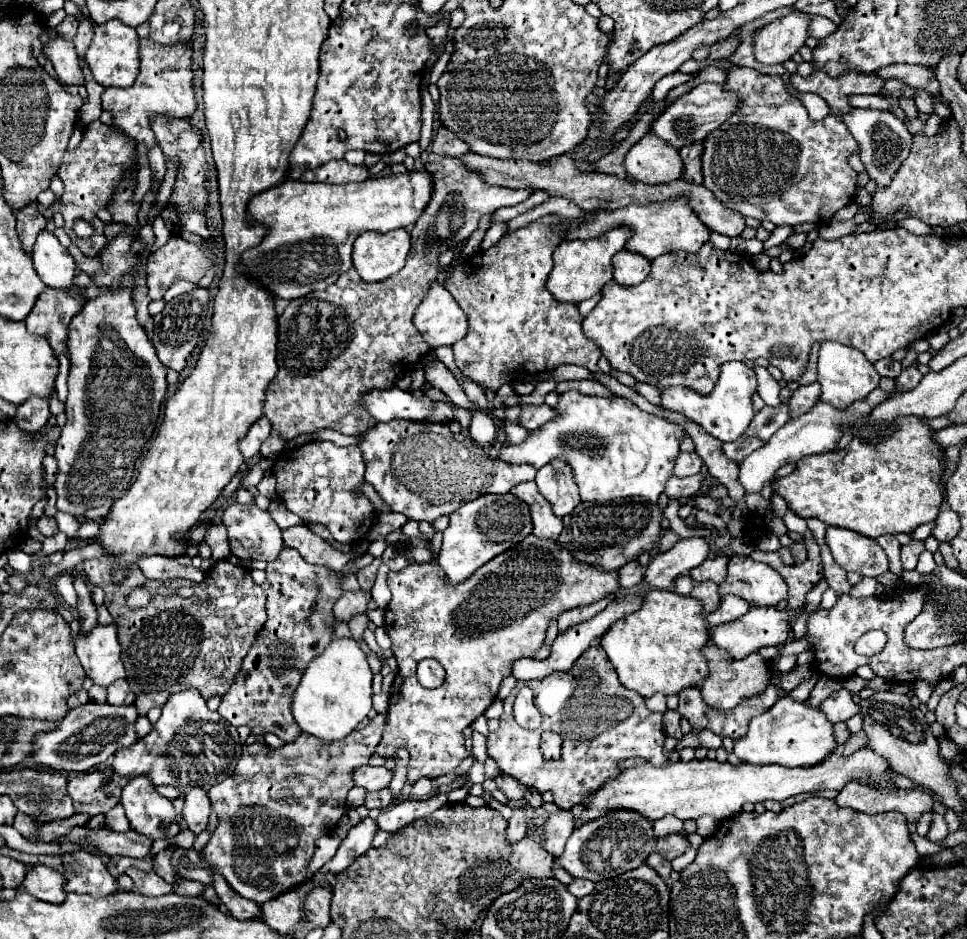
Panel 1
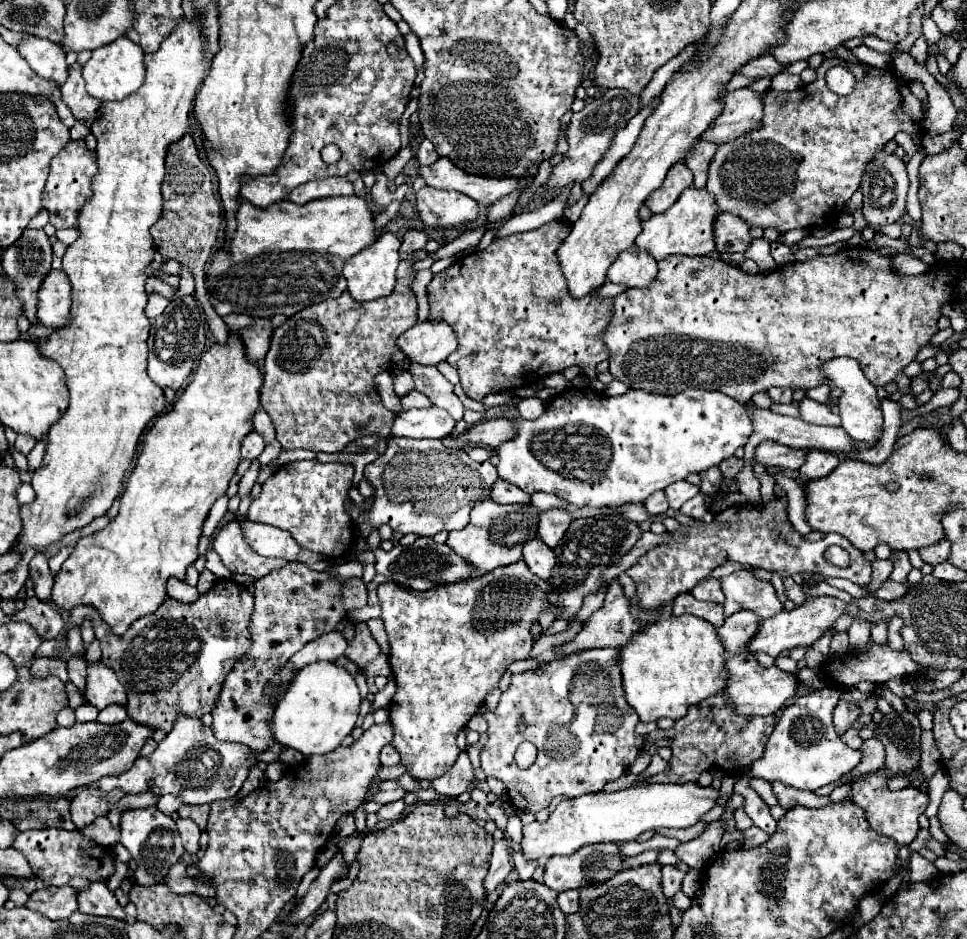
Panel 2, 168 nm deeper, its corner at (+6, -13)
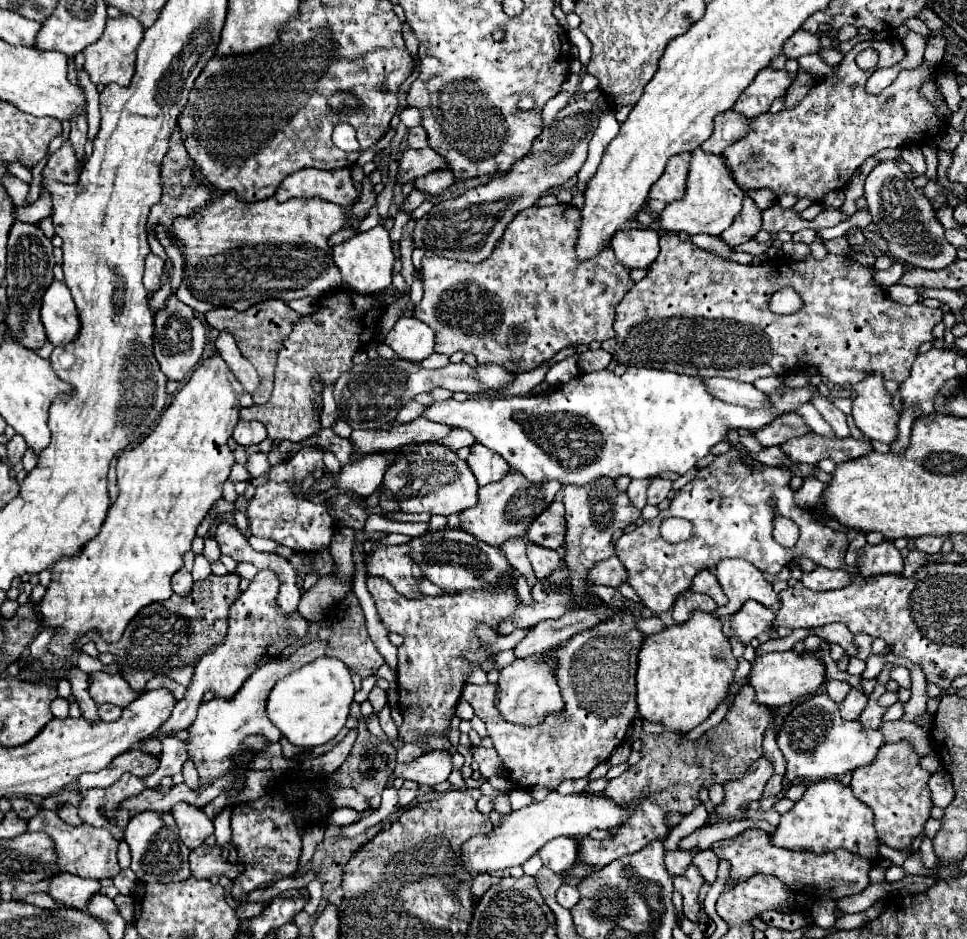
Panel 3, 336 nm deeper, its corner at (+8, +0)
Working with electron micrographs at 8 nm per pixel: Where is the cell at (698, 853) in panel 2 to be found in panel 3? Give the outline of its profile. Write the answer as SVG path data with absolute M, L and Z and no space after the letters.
M760 758L748 768L748 772L744 774L742 780L726 784L724 786L724 792L726 792L724 804L718 806L718 822L724 822L724 820L730 822L730 820L744 818L746 814L740 812L740 806L744 802L760 800L764 786L772 774L774 774L772 764L766 758Z

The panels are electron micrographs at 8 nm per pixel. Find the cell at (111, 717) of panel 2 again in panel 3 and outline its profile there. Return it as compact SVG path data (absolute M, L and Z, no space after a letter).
M102 704L102 706L98 706L98 714L100 714L100 720L114 722L114 720L118 720L122 716L122 708L112 706L112 704Z

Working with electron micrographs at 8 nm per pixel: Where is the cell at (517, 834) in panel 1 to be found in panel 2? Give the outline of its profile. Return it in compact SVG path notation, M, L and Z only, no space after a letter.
M508 837L494 843L492 859L490 859L490 871L486 875L486 893L492 893L512 871L512 853L508 845Z

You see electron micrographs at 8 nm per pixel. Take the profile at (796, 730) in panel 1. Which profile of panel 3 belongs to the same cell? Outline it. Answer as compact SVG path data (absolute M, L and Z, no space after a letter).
M816 694L788 714L778 732L778 746L786 758L790 778L824 780L872 764L878 750L884 746L884 736L880 730L864 728L858 720L842 720L840 710L832 700L826 694Z

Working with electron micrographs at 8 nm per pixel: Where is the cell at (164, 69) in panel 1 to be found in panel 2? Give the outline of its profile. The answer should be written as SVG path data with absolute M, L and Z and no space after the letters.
M208 5L206 7L206 17L198 23L190 23L190 21L184 21L176 27L176 31L172 31L172 35L160 45L160 49L156 53L146 53L144 55L144 63L146 63L146 79L142 83L142 87L128 95L126 99L122 99L120 103L106 103L104 109L102 109L102 121L96 121L92 123L92 133L98 141L98 147L96 147L96 155L98 155L98 175L94 177L92 181L92 191L94 191L94 197L82 207L80 211L80 217L78 217L78 229L80 229L80 237L76 243L72 243L64 257L62 257L62 269L66 271L70 283L72 283L72 309L70 309L70 323L64 325L60 331L52 333L50 335L50 341L46 347L42 347L42 355L46 357L52 357L66 373L66 385L68 385L68 391L70 391L70 401L68 401L68 409L66 413L50 427L48 435L50 435L50 443L46 447L46 455L44 455L44 461L40 465L40 469L36 469L32 473L32 487L36 491L36 499L34 503L30 505L24 505L20 509L20 515L22 515L22 521L24 521L24 529L22 529L22 535L18 537L16 541L16 549L18 553L24 553L24 549L28 545L32 545L36 551L44 551L52 541L58 541L64 533L70 533L74 529L80 529L84 525L88 525L92 519L96 517L102 517L110 505L114 503L114 499L124 491L124 479L126 479L126 473L130 471L132 467L132 459L136 455L136 449L138 449L138 443L140 443L140 435L144 433L144 429L148 427L148 423L162 415L164 409L166 409L166 399L164 399L164 391L160 385L156 385L148 373L146 373L146 361L148 361L148 345L146 345L146 339L148 339L148 331L150 331L150 321L148 317L144 315L144 307L146 307L146 301L148 301L148 295L144 291L144 281L148 277L146 273L146 265L152 261L152 255L154 255L154 245L152 245L152 237L150 237L150 227L152 223L158 221L160 213L162 213L162 193L160 193L160 183L164 179L164 157L166 157L166 151L168 151L168 145L178 141L182 135L188 133L188 115L190 115L190 109L192 109L192 101L194 101L194 95L208 71L208 55L216 53L218 49L218 13L216 13L216 7L214 5Z

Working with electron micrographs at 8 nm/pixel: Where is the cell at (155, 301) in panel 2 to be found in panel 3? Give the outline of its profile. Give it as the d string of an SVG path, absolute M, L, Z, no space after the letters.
M152 252L146 256L146 268L144 268L144 286L148 294L154 294L160 288L160 274L164 268L164 260L154 256Z

